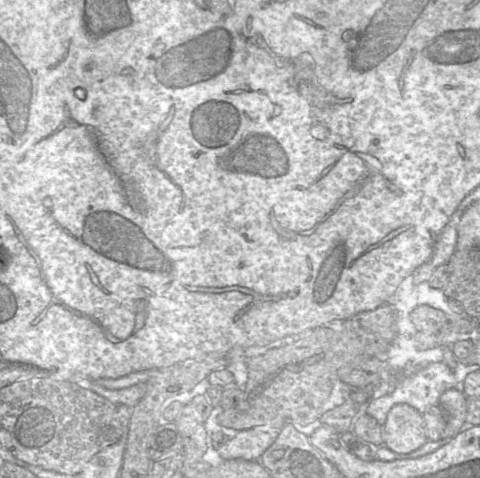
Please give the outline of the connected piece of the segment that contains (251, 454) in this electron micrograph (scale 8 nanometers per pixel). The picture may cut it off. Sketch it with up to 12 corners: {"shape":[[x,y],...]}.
{"shape":[[280,429],[238,431],[218,449],[219,458],[259,460]]}

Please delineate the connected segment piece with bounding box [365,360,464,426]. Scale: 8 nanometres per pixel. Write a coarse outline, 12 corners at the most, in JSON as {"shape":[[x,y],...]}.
{"shape":[[443,360],[402,377],[390,393],[371,399],[365,413],[383,426],[394,405],[423,414],[446,390],[461,390]]}

